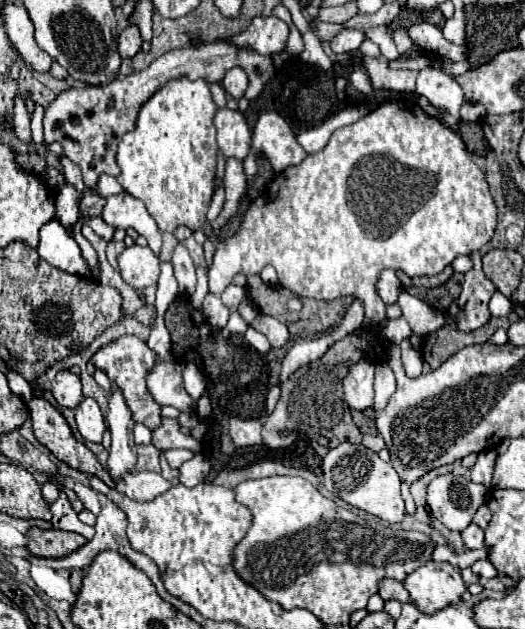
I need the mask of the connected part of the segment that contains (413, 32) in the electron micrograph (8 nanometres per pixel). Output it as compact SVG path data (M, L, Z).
M422 22L422 24L414 24L410 28L406 28L410 40L420 46L422 50L428 50L428 52L436 52L440 56L448 56L452 58L454 62L460 62L464 60L468 54L466 54L466 46L460 46L460 44L454 44L454 42L448 42L440 28L434 26L434 24L428 24L428 22Z

